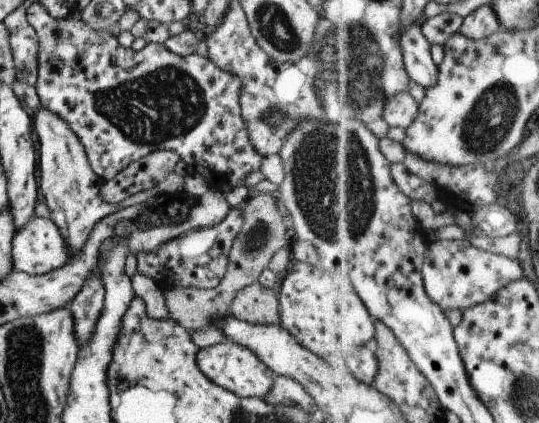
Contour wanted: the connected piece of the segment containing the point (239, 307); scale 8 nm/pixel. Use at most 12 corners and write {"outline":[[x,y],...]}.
{"outline":[[255,282],[230,305],[235,319],[280,325],[272,288]]}

